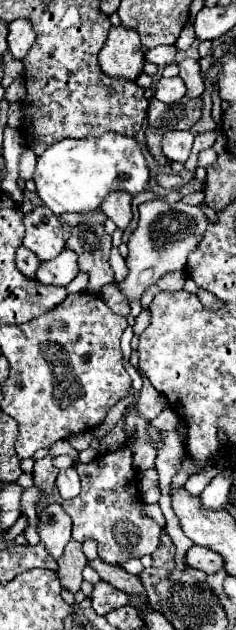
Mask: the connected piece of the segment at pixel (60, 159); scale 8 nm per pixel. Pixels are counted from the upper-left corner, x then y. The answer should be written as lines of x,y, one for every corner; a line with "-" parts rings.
106,131
100,137
56,141
38,157
34,183
42,203
58,217
64,213
84,215
98,211
104,197
112,191
126,191
132,197
148,191
150,169
146,165
142,147
134,137

